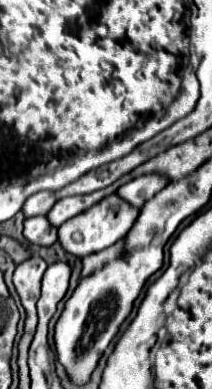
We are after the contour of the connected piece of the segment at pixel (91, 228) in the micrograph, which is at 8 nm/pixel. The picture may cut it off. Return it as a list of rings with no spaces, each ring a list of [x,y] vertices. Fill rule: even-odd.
[[[111,194],[111,196],[103,198],[101,202],[93,204],[89,210],[85,210],[85,212],[73,216],[71,220],[67,220],[65,224],[61,224],[59,226],[59,242],[69,254],[73,254],[77,258],[95,254],[103,248],[113,246],[117,240],[121,240],[131,230],[137,214],[139,214],[139,210],[131,208],[125,200],[119,200],[117,194]]]

